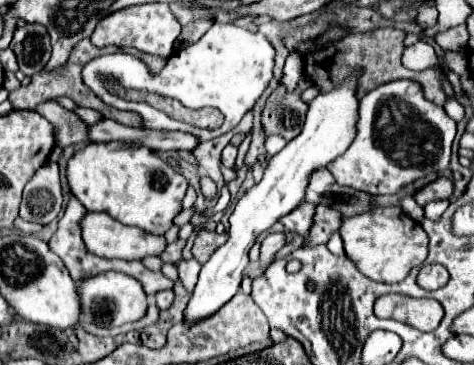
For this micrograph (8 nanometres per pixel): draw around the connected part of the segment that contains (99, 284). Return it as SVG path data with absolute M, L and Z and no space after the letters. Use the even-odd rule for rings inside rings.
M103 272L91 278L83 278L79 282L77 292L81 314L91 316L93 322L99 326L121 326L127 322L135 322L141 320L147 312L147 296L143 292L141 282L123 272Z

